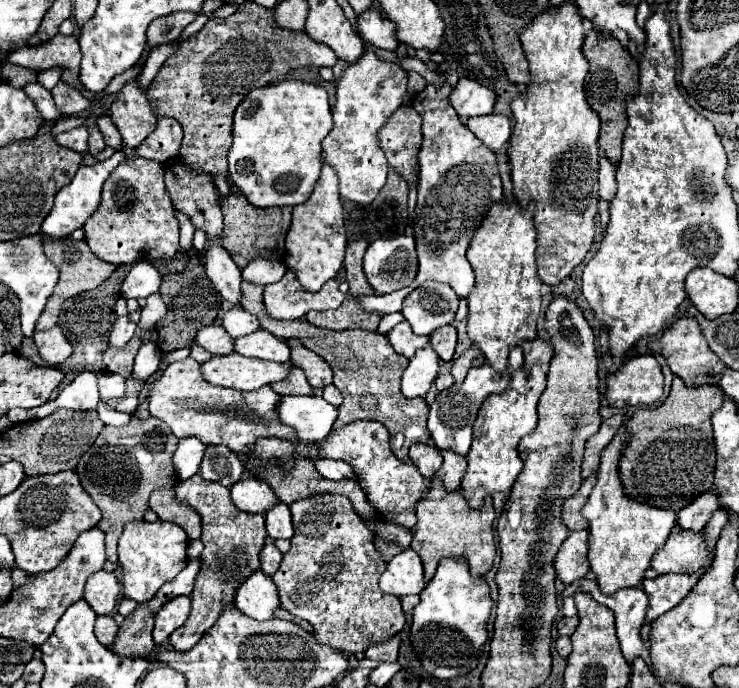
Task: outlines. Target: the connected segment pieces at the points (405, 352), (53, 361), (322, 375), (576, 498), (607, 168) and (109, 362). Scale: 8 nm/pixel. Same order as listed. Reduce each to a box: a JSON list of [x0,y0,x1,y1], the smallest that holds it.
[[388,320,430,358],[32,326,72,366],[286,338,332,388],[562,474,594,530],[600,158,616,202],[104,336,142,376]]

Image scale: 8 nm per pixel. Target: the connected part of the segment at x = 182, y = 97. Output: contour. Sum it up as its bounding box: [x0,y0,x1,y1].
[148,2,336,176]

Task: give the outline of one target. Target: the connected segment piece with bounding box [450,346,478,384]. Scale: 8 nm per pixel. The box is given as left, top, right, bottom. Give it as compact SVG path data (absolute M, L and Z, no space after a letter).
M472 346L470 350L466 350L460 358L456 358L454 360L454 364L452 364L452 376L454 376L454 382L456 384L462 384L462 380L466 378L466 374L468 374L468 370L472 368L472 360L474 360L474 354L478 354L478 350Z

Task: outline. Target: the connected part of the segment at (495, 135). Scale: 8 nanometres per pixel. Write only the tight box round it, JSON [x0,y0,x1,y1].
[466,114,512,152]

